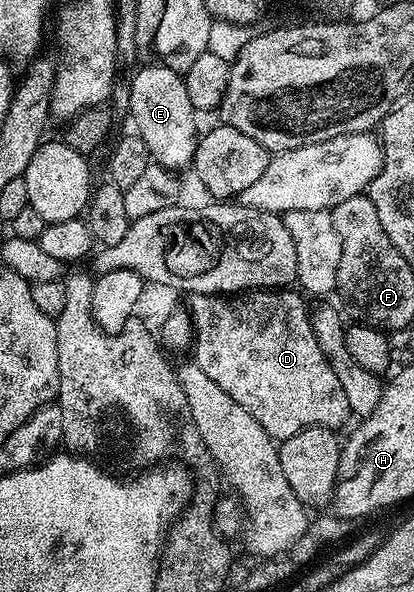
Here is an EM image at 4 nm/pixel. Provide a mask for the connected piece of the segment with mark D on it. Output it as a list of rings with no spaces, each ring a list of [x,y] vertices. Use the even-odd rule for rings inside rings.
[[[244,290],[238,294],[220,294],[206,296],[194,294],[190,297],[189,323],[193,333],[193,362],[229,398],[241,402],[257,422],[271,436],[275,432],[287,432],[290,436],[297,434],[306,425],[339,430],[351,411],[345,390],[333,374],[333,366],[317,346],[313,326],[311,325],[311,308],[304,293],[299,290]]]

